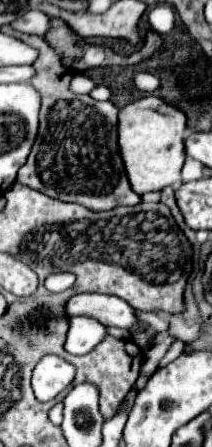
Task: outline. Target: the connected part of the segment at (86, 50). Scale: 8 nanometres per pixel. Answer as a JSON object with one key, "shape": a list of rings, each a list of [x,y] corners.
{"shape":[[[60,19],[50,21],[50,29],[44,35],[44,41],[62,57],[64,67],[70,71],[86,71],[102,65],[126,65],[126,59],[114,53],[110,47],[86,45]]]}

